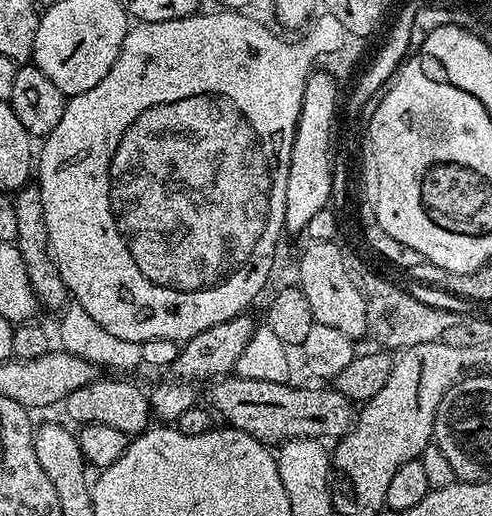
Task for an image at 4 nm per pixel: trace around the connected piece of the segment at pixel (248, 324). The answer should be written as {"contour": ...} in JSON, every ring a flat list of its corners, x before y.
{"contour":[[250,313,238,314,236,318,225,320,221,324,213,324,213,328,205,328,197,336,182,343,177,360,169,368,171,374,163,378,155,387,150,387,151,413,160,423,171,424,181,416,189,407,196,405,195,385,198,382,210,383,216,378,230,375,237,364,237,356,245,352,245,344,253,336,257,322,250,318]]}

